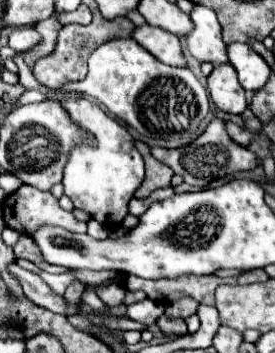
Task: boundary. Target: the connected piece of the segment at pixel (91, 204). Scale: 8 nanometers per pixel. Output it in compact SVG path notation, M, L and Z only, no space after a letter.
M79 99L79 101L65 101L61 103L69 113L71 119L81 125L83 129L89 129L97 137L97 147L77 147L73 149L67 165L65 165L65 177L63 187L65 195L73 201L77 209L83 209L91 215L91 219L109 225L119 225L123 217L127 215L127 203L131 201L135 189L143 181L143 157L133 145L133 137L129 131L117 123L113 117L109 117L99 105Z

